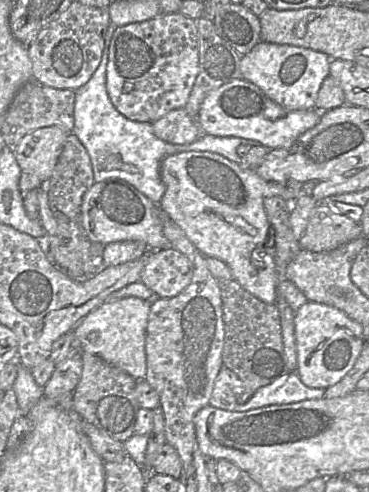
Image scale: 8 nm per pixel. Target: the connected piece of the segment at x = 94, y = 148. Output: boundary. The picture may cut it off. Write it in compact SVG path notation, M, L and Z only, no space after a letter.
M110 42L104 48L100 64L90 80L75 90L74 133L88 152L95 182L116 178L133 185L156 205L159 204L165 190L160 175L162 160L173 154L187 151L206 151L219 154L230 161L242 165L242 158L237 154L240 145L259 145L253 140L238 137L217 137L204 135L185 145L175 145L159 139L151 123L127 119L112 104L106 88L106 69Z

